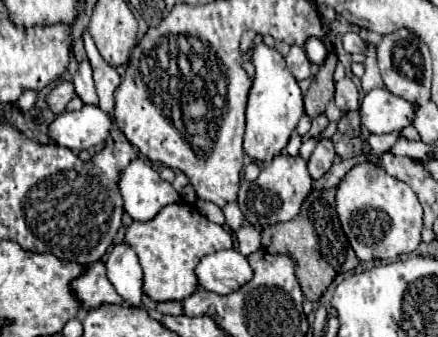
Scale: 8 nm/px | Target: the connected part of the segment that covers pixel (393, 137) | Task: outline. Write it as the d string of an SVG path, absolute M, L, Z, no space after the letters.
M401 131L389 133L389 135L371 135L369 137L369 147L371 147L371 155L379 157L385 151L389 151L389 147L395 145L395 141L401 137Z

